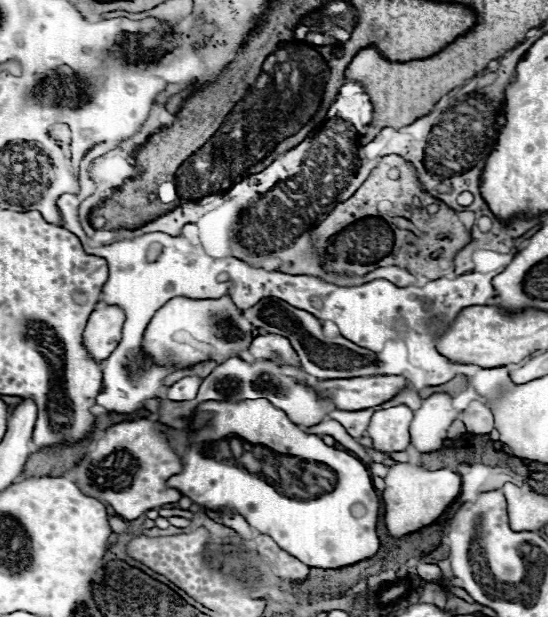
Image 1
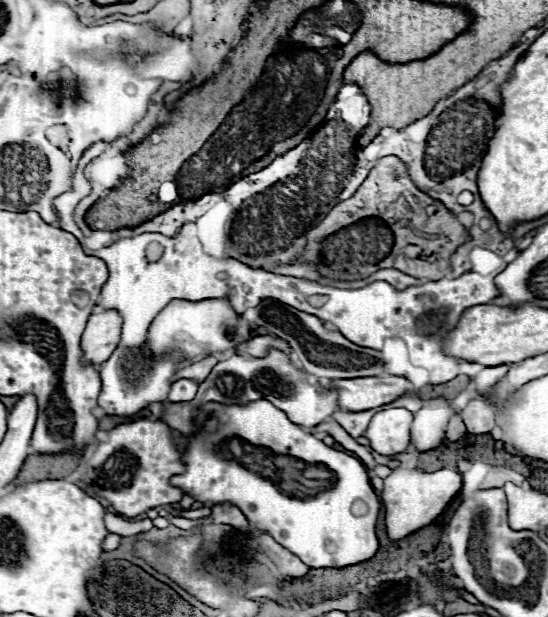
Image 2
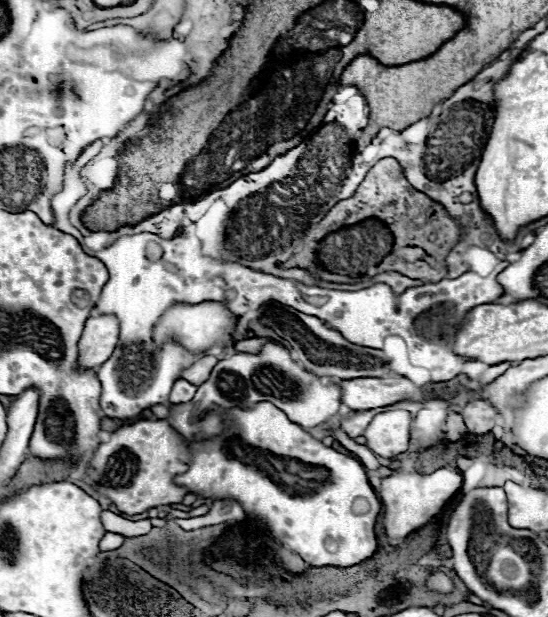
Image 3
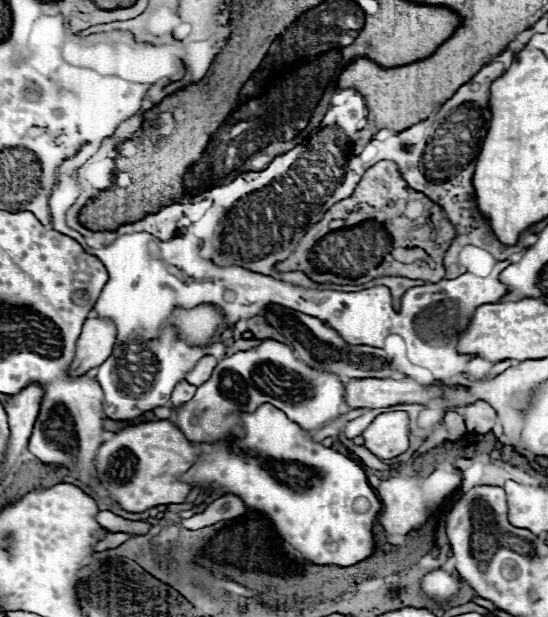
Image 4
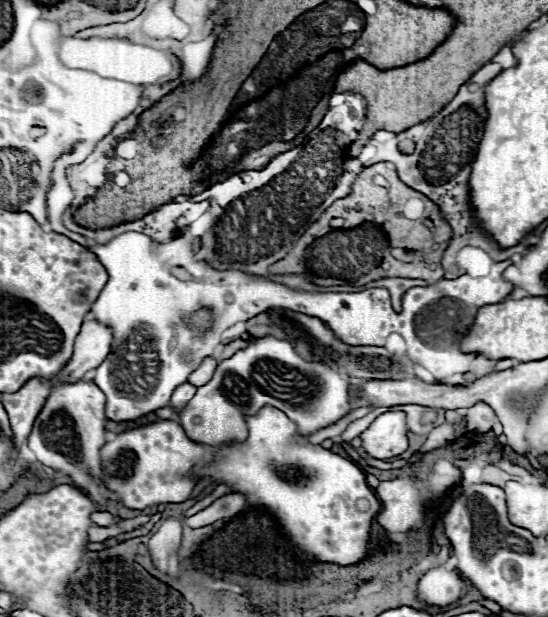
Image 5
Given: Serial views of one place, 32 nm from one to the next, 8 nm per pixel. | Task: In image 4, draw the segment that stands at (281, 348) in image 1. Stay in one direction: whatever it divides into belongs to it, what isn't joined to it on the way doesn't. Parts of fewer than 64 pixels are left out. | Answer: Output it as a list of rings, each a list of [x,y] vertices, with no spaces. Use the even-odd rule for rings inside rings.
[[[252,338],[252,340],[236,340],[232,346],[226,348],[224,356],[230,356],[230,354],[234,354],[234,352],[238,352],[238,350],[248,350],[248,348],[256,346],[258,342],[260,342],[260,340],[256,340],[256,338]]]

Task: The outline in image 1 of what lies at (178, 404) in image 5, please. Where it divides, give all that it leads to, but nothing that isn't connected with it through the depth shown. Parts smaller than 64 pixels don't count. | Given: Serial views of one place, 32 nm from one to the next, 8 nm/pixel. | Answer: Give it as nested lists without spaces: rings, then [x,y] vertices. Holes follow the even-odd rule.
[[[190,376],[190,378],[182,378],[182,380],[178,380],[176,384],[172,384],[172,386],[168,388],[168,400],[174,400],[174,402],[194,400],[200,382],[202,382],[202,380],[196,378],[196,376]]]

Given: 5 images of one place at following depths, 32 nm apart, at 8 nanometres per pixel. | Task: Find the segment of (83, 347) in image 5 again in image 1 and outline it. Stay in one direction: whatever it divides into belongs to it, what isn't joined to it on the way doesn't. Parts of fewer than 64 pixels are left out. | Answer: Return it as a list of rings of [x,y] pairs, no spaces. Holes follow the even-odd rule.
[[[98,306],[86,324],[82,344],[96,362],[106,360],[120,342],[124,312],[118,306]]]

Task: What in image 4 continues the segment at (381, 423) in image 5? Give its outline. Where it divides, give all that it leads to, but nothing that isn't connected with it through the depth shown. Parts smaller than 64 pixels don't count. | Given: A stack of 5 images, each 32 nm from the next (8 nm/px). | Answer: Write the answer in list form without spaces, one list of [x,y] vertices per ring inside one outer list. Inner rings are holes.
[[[384,412],[364,430],[364,448],[376,458],[394,458],[408,450],[408,414],[406,412]]]

